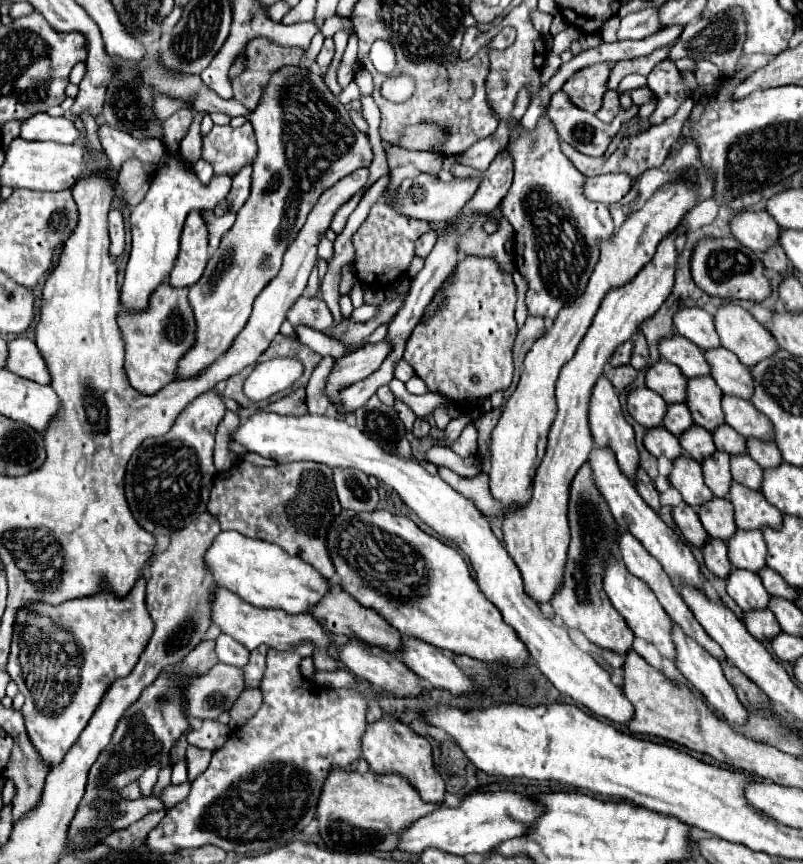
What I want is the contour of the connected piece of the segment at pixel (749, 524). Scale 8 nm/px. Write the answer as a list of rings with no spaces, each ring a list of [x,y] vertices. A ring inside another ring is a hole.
[[[732,482],[730,500],[734,504],[736,526],[740,530],[778,530],[782,526],[784,516],[774,506],[770,506],[770,502],[766,502],[762,492],[754,492],[738,482]]]

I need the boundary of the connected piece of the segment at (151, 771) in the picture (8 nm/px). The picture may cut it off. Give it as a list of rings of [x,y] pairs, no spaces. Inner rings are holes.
[[[160,760],[156,766],[150,766],[150,768],[142,774],[142,778],[138,780],[138,784],[140,784],[144,796],[150,796],[150,790],[152,790],[152,786],[154,786],[156,778],[158,778],[158,772],[162,770],[162,764],[164,764],[164,760]]]

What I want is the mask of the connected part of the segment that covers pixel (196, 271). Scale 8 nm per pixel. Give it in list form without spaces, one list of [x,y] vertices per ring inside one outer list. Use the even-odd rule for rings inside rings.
[[[190,212],[182,238],[180,238],[180,252],[174,262],[174,268],[170,272],[170,284],[172,286],[192,286],[204,272],[208,262],[208,230],[202,220],[200,212]]]

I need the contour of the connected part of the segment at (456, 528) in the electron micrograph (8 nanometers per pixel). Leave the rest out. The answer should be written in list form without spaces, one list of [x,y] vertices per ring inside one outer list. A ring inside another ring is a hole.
[[[256,412],[240,422],[240,426],[232,432],[232,440],[242,444],[248,452],[256,452],[278,464],[294,460],[314,460],[330,468],[356,468],[370,476],[376,476],[378,480],[394,488],[400,494],[402,502],[410,510],[414,510],[422,522],[426,522],[442,538],[450,540],[468,556],[480,590],[502,612],[504,622],[514,628],[518,638],[528,648],[534,664],[556,686],[556,690],[574,698],[596,716],[604,716],[618,724],[628,724],[634,710],[632,704],[624,698],[622,688],[612,684],[610,674],[602,666],[598,666],[598,662],[588,652],[582,652],[572,644],[564,626],[558,626],[542,614],[538,602],[526,594],[518,566],[514,566],[514,560],[510,558],[510,554],[506,554],[506,548],[494,536],[488,520],[478,512],[474,502],[460,496],[438,474],[432,476],[412,460],[386,454],[356,426],[330,416],[280,416],[276,412]]]

